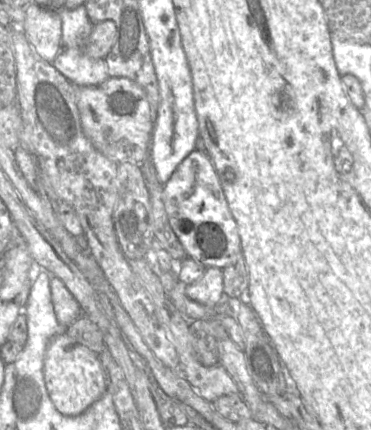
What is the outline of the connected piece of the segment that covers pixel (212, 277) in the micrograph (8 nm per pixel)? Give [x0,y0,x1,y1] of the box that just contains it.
[185,267,224,307]

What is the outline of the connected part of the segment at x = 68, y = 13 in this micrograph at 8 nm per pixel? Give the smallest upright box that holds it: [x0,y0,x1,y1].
[52,5,109,87]

